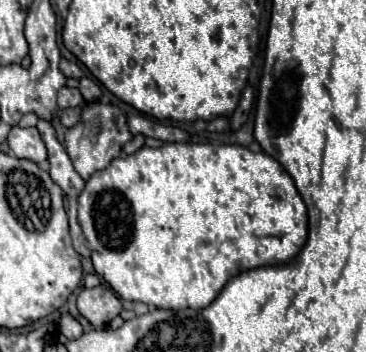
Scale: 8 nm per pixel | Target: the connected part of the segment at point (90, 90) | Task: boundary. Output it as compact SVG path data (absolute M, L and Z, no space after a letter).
M81 77L81 85L79 85L81 95L85 97L85 101L97 101L101 97L101 89L97 87L97 83L93 83L89 77Z

